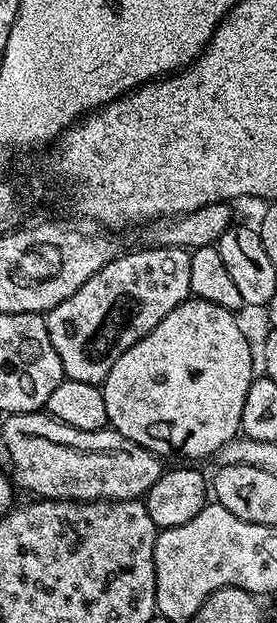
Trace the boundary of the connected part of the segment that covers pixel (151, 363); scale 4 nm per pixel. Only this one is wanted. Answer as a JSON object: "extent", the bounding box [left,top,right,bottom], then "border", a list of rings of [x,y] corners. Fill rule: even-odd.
{"extent":[100,300,256,458],"border":[[[185,300],[160,326],[133,344],[108,370],[100,387],[104,394],[104,407],[108,410],[109,427],[124,439],[154,452],[160,458],[188,456],[213,457],[235,436],[239,435],[244,414],[244,398],[248,386],[256,375],[256,356],[250,353],[250,344],[238,325],[231,309],[216,306],[207,300]]]}

